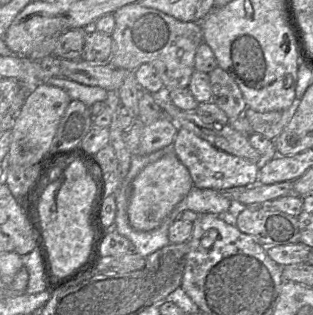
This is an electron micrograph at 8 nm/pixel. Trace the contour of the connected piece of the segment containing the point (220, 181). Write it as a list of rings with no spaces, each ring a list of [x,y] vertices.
[[[185,128],[178,129],[172,151],[188,169],[193,185],[197,188],[224,191],[233,187],[254,186],[258,183],[261,164],[226,153]]]

